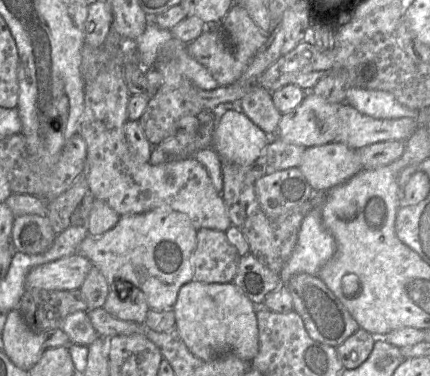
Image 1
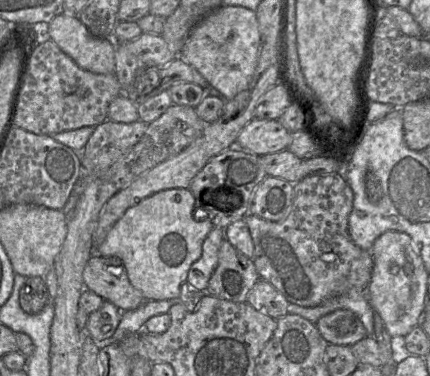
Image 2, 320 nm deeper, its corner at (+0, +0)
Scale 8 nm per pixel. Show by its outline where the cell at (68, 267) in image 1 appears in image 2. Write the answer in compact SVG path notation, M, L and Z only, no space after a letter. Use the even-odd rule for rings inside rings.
M93 254L84 268L83 282L85 289L113 303L120 311L134 310L146 301L132 286L122 262L116 258Z

